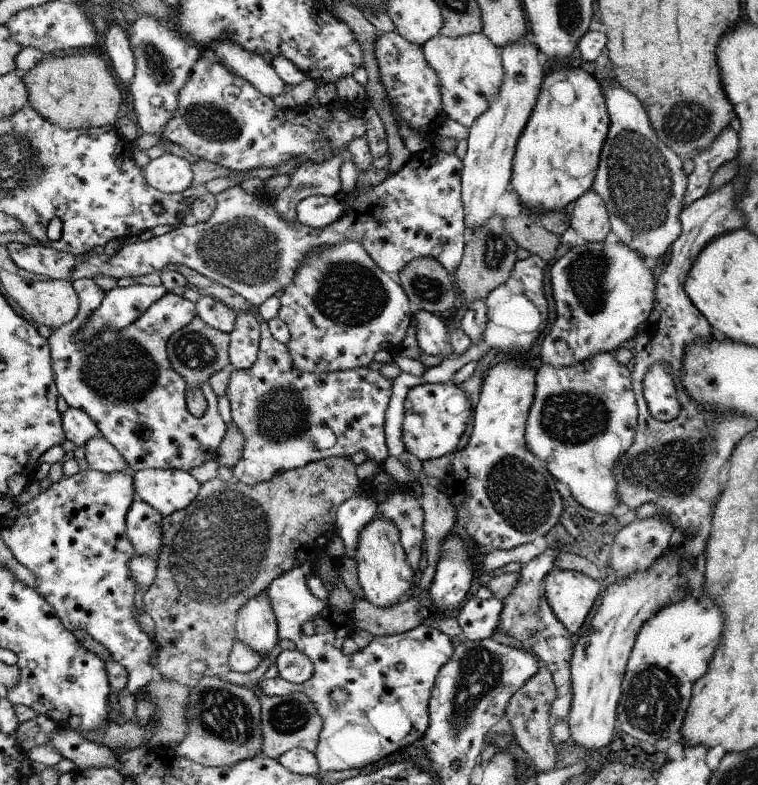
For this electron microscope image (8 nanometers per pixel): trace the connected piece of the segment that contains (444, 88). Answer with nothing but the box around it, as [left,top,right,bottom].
[422,32,504,128]

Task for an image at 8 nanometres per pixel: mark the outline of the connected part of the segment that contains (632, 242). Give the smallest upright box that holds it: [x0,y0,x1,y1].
[591,75,688,261]

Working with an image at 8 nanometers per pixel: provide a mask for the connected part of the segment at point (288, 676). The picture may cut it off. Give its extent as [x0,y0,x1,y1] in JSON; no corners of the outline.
[274,649,314,683]

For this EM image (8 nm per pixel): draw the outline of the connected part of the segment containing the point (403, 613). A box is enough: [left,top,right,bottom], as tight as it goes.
[352,596,421,637]

